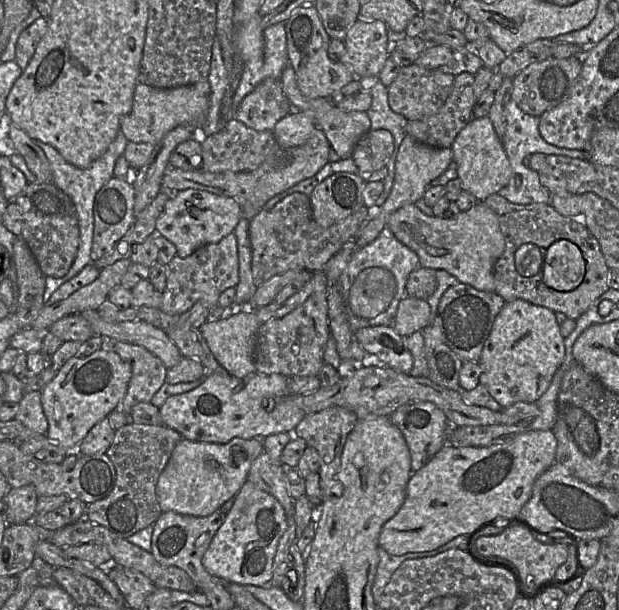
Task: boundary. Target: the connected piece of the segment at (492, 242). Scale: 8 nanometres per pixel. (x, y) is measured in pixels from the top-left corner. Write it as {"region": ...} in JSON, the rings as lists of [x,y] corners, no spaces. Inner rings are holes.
{"region":[[[483,202],[450,219],[427,216],[414,204],[408,204],[390,215],[386,227],[418,255],[420,267],[445,270],[460,283],[480,291],[495,292],[493,270],[504,252],[505,238],[497,214]]]}

